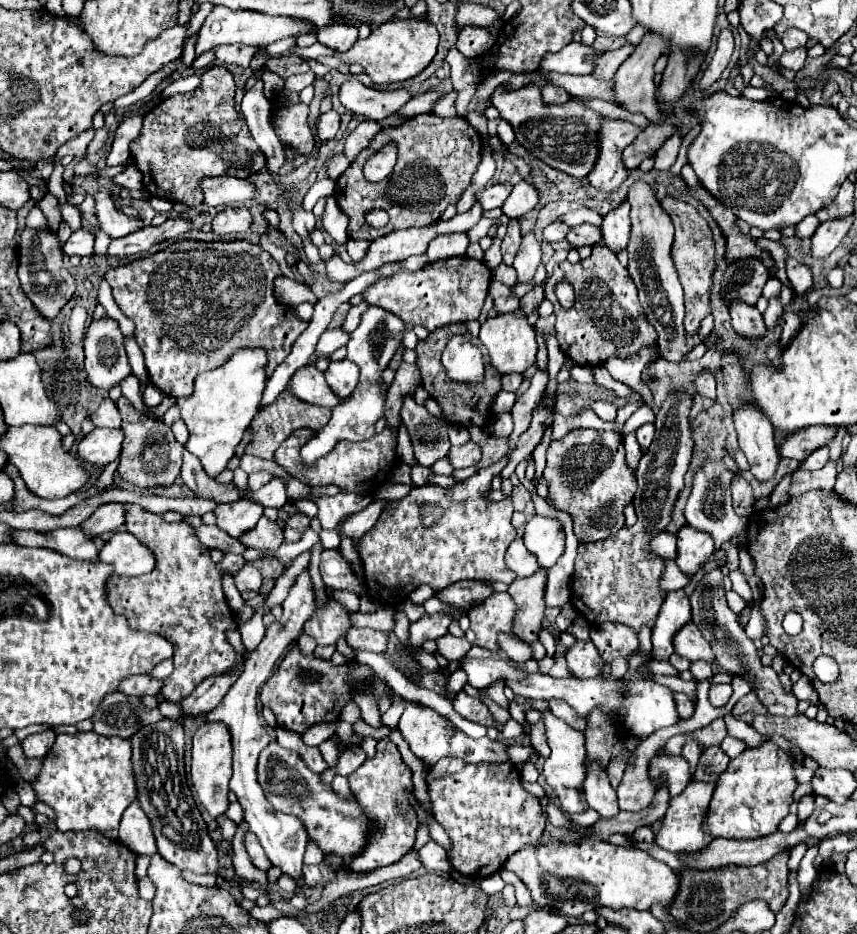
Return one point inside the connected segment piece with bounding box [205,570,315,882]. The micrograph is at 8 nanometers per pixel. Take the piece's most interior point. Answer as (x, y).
(283, 838)

